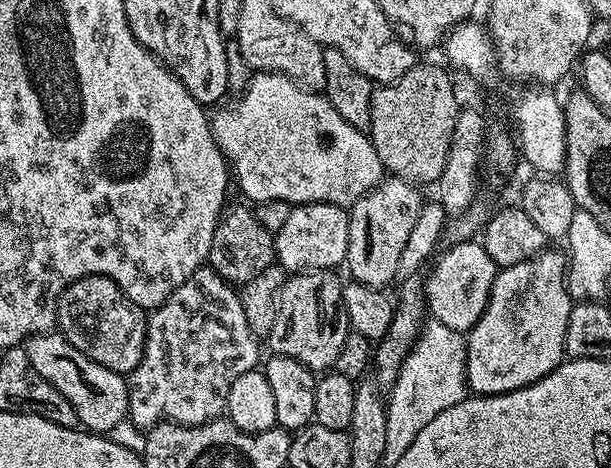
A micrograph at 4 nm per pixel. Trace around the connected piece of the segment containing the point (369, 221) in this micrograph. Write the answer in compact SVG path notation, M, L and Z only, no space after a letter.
M387 175L382 183L350 205L348 254L344 268L350 271L351 281L385 289L386 284L396 280L400 254L404 254L408 234L412 234L412 226L416 226L424 203L424 197L417 191L421 192L411 181Z

